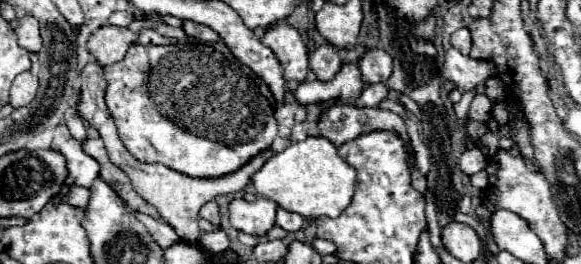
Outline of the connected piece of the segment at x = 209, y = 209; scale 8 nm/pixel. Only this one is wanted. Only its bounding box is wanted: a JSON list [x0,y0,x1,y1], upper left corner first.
[201,201,219,227]

